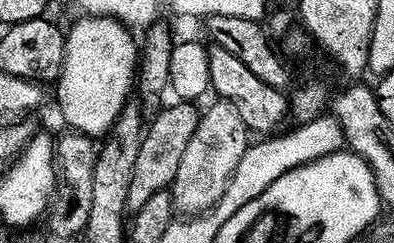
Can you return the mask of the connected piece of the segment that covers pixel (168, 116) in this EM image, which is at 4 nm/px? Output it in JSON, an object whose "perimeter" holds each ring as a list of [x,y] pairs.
{"perimeter":[[[192,102],[175,103],[161,107],[160,111],[151,117],[146,131],[140,137],[138,158],[134,158],[134,174],[130,174],[130,186],[126,190],[129,213],[139,210],[154,194],[171,189],[174,174],[178,174],[178,162],[182,162],[182,154],[190,143],[190,134],[198,130],[201,109],[196,109],[196,104]]]}

